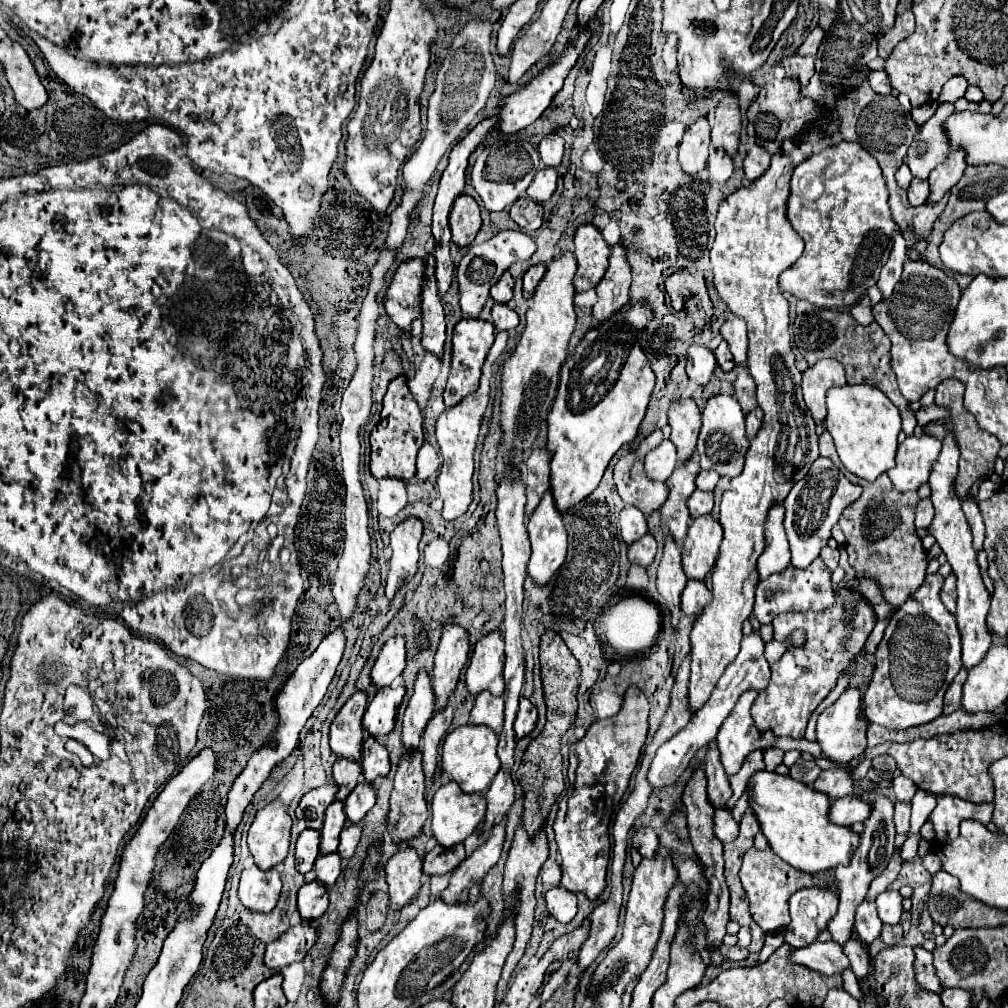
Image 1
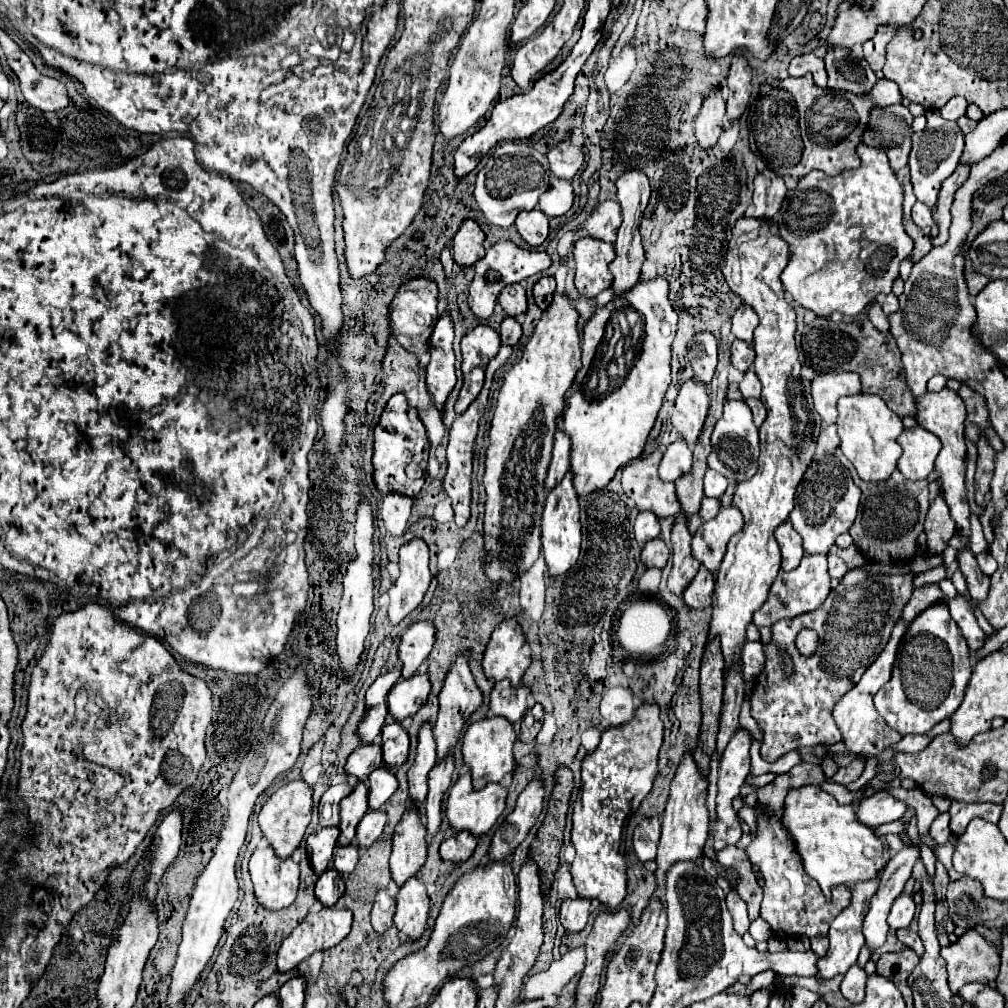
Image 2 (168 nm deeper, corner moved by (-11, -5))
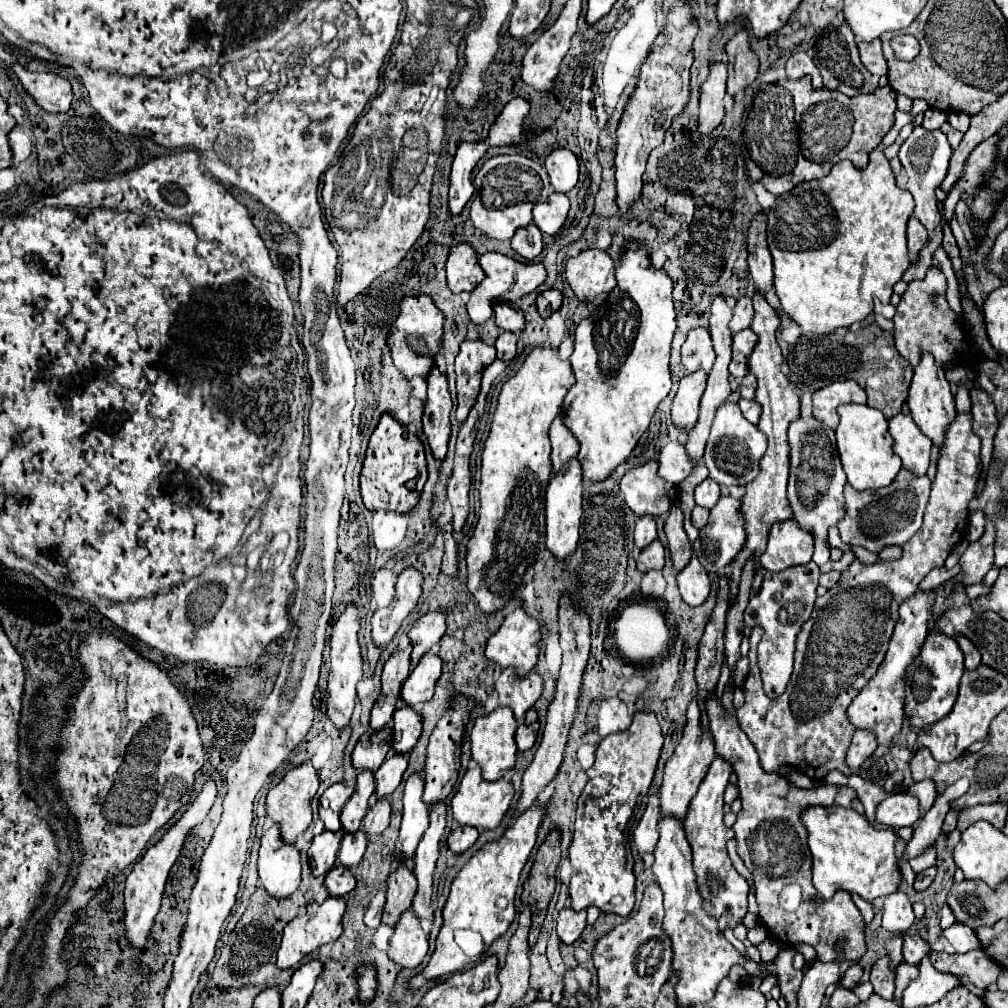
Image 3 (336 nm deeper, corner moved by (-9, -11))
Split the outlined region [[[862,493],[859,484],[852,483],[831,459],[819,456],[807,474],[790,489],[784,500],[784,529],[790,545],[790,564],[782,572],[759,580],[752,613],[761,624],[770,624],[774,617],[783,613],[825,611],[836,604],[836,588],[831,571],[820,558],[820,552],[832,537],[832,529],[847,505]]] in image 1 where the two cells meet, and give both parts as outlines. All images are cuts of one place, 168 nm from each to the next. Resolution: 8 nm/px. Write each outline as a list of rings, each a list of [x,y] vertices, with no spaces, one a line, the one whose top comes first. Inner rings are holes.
[[[819,456],[807,474],[790,489],[784,500],[784,529],[790,545],[790,565],[805,569],[820,558],[820,552],[832,537],[832,529],[847,505],[853,503],[862,493],[859,484],[852,483],[831,459]]]
[[[821,558],[815,559],[805,569],[790,565],[782,572],[771,574],[759,580],[752,613],[761,624],[770,624],[774,617],[783,613],[805,613],[806,611],[825,611],[836,604],[836,588],[833,587],[831,571]]]

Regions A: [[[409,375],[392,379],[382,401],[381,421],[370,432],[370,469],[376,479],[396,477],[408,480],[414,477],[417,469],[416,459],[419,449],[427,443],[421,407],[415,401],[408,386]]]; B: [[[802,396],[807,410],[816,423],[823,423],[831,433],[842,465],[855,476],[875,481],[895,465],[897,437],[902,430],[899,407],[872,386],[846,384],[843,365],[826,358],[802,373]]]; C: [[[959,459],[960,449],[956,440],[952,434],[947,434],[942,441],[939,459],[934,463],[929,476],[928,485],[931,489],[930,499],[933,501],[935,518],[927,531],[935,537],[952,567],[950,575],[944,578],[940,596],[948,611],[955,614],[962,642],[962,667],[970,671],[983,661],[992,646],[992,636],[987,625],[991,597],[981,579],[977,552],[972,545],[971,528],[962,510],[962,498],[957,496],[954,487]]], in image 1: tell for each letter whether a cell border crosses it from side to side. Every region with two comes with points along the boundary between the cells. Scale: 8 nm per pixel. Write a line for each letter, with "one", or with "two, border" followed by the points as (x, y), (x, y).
A: one
B: two, border (845, 384), (833, 386), (825, 394), (826, 413), (823, 422)
C: two, border (952, 571), (955, 575), (957, 596), (955, 600), (955, 613)

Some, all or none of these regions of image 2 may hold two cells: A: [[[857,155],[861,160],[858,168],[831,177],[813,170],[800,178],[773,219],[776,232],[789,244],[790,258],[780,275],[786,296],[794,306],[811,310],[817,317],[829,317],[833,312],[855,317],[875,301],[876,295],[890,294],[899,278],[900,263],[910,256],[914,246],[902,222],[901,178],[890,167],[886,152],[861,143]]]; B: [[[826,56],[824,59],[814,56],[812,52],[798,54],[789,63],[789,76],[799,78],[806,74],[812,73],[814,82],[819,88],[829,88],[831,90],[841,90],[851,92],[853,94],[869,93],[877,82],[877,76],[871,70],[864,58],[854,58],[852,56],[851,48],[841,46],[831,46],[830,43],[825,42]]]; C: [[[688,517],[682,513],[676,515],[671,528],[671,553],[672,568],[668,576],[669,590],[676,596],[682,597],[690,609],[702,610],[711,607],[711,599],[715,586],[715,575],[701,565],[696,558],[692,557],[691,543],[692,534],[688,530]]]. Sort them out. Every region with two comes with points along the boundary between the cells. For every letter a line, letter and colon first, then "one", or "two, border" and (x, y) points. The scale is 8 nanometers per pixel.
A: one
B: two, border (823, 59), (827, 75), (827, 86)
C: two, border (700, 564), (689, 584), (683, 590), (682, 596)

